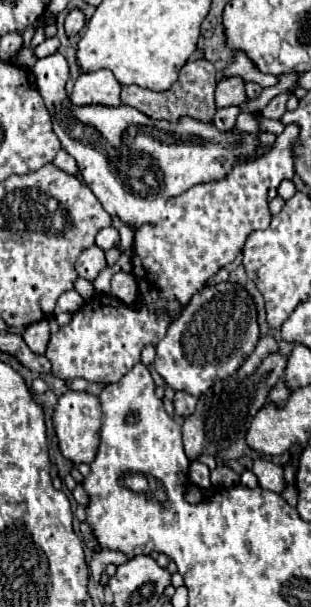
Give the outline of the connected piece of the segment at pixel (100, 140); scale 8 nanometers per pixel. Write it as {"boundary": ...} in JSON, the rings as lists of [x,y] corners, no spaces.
{"boundary":[[[55,52],[37,60],[37,88],[51,112],[53,130],[81,170],[83,180],[93,190],[101,206],[137,232],[143,224],[159,224],[161,200],[183,194],[201,182],[223,180],[241,158],[255,158],[263,146],[257,134],[227,130],[221,132],[213,122],[181,116],[179,122],[153,120],[131,106],[73,106],[65,94],[69,76],[67,60]]]}

